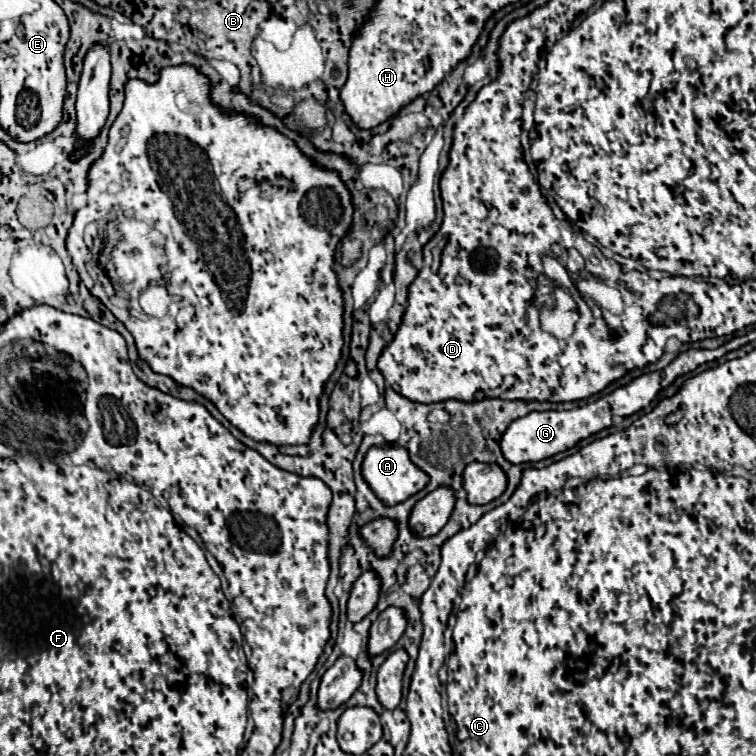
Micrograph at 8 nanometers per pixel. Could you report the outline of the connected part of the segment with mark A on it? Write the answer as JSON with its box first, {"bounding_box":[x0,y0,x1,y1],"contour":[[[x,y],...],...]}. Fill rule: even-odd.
{"bounding_box":[362,444,428,504],"contour":[[[382,444],[382,446],[374,446],[368,450],[364,464],[362,464],[362,474],[364,480],[370,484],[370,488],[376,492],[376,496],[384,502],[384,504],[398,504],[404,502],[406,498],[410,498],[412,494],[420,492],[426,484],[428,484],[428,476],[426,472],[422,472],[408,456],[406,448],[402,446],[394,446],[394,444]]]}

